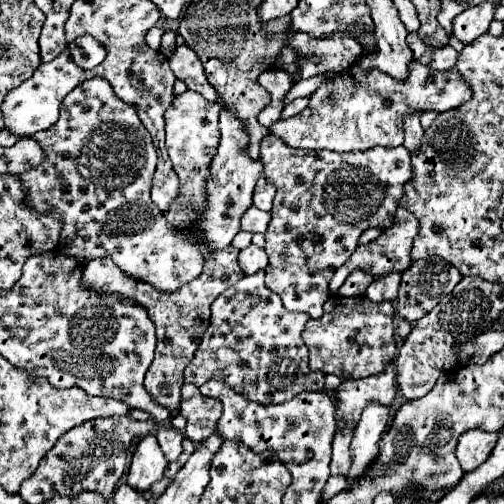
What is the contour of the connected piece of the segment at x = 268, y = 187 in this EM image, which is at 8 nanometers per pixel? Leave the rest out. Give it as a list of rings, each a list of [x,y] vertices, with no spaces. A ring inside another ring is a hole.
[[[260,176],[258,184],[254,188],[254,206],[260,210],[270,210],[274,194],[276,194],[276,188],[270,182],[266,182],[264,176]]]

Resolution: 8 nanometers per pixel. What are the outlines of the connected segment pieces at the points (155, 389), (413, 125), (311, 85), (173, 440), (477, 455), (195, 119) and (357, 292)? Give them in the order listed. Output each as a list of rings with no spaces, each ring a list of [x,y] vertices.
[[[224,248],[224,250],[212,252],[204,260],[204,270],[194,282],[190,282],[190,284],[186,284],[186,286],[182,286],[182,288],[178,288],[176,292],[170,292],[170,294],[162,294],[162,292],[154,290],[152,286],[148,286],[144,282],[136,282],[136,280],[128,278],[110,260],[86,262],[84,272],[82,272],[82,286],[88,288],[88,290],[94,290],[98,294],[114,294],[116,292],[116,294],[124,296],[126,300],[142,304],[148,310],[150,320],[156,326],[158,344],[156,344],[154,362],[150,364],[150,368],[146,372],[144,388],[150,392],[150,396],[158,404],[166,406],[170,410],[170,414],[176,416],[178,410],[180,410],[180,388],[184,384],[182,372],[190,364],[190,360],[192,360],[192,356],[194,356],[194,352],[200,344],[200,338],[202,338],[202,334],[208,326],[210,304],[226,288],[236,284],[242,276],[244,274],[238,266],[238,250],[236,248]]]
[[[408,116],[406,118],[406,140],[404,140],[404,146],[408,152],[416,150],[418,144],[422,142],[422,136],[424,136],[424,130],[420,126],[420,116]]]
[[[334,73],[330,74],[317,74],[312,78],[306,80],[299,80],[296,82],[284,99],[284,104],[287,105],[292,102],[294,99],[304,96],[309,96],[320,86],[324,78],[332,78]]]
[[[160,428],[156,432],[156,438],[158,438],[158,444],[164,452],[164,456],[168,460],[176,460],[180,454],[182,454],[182,434],[174,428]]]
[[[468,430],[466,434],[462,434],[456,446],[456,456],[460,460],[462,470],[464,472],[476,470],[476,466],[490,456],[492,448],[496,446],[496,440],[498,434],[488,434],[482,430]]]
[[[182,92],[174,96],[170,108],[164,114],[166,120],[166,148],[168,156],[174,164],[174,170],[180,178],[180,196],[172,206],[164,212],[168,222],[174,226],[194,226],[194,220],[202,220],[202,206],[206,200],[206,190],[204,190],[204,180],[208,178],[208,166],[210,160],[216,152],[220,132],[218,132],[218,112],[220,104],[218,102],[206,102],[202,94],[198,92]]]
[[[356,268],[356,270],[350,274],[350,278],[340,286],[338,294],[340,294],[340,296],[362,296],[362,294],[366,294],[366,288],[370,286],[372,280],[374,280],[374,278],[370,278],[370,274],[366,274],[366,270]]]

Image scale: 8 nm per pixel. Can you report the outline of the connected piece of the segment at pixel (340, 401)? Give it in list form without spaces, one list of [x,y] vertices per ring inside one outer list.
[[[392,364],[380,376],[370,376],[370,378],[362,378],[362,380],[344,380],[336,394],[336,420],[338,422],[344,420],[346,424],[358,424],[362,408],[370,400],[378,400],[382,404],[392,404],[394,396],[396,396],[396,374],[394,374]]]

